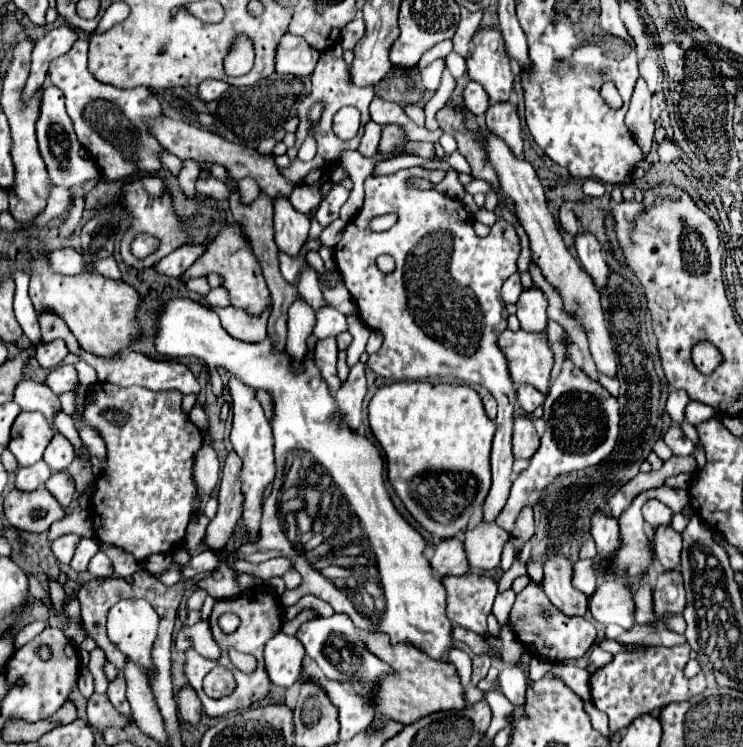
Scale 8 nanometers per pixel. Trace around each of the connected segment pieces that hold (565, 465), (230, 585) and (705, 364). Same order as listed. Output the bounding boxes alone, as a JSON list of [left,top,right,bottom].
[[497,361,619,533],[197,557,241,599],[693,341,721,373]]

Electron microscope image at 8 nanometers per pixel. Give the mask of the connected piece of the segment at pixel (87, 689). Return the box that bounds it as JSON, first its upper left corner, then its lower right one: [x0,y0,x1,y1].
[77,671,93,699]

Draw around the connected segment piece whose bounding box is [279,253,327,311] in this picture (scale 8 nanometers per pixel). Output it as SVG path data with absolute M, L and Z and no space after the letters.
M279 253L279 269L283 279L291 283L315 311L327 307L327 301L319 289L319 275L309 265L307 257L289 257Z

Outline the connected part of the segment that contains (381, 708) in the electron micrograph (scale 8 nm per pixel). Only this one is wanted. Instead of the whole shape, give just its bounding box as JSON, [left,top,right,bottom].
[365,633,465,725]

